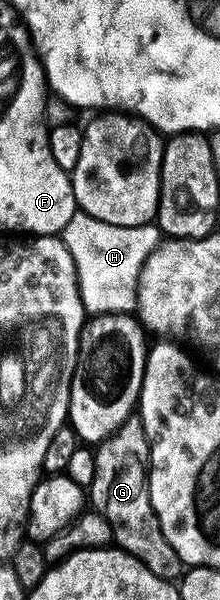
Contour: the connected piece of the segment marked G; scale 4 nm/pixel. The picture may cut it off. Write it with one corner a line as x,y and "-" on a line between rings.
131,415
107,441
94,450
94,478
88,486
88,501
93,512
104,515
114,532
113,544
131,553
152,575
177,582
184,572
180,555
164,539
164,531
152,511
150,498
150,440
142,426
141,416

